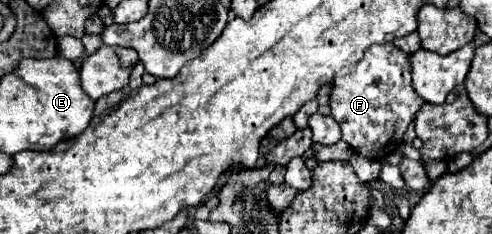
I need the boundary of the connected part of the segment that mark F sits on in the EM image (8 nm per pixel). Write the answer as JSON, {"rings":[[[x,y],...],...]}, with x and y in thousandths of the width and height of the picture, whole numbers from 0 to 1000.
{"rings":[[[793,184],[756,192],[720,286],[695,286],[675,346],[671,457],[675,500],[695,551],[695,594],[748,679],[780,671],[793,637],[805,645],[821,560],[858,449],[862,423],[837,389],[837,286],[829,235]]]}

